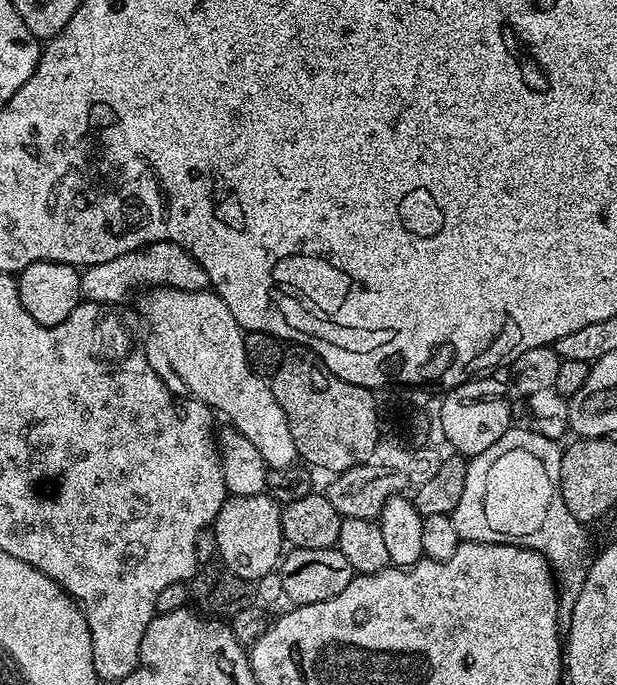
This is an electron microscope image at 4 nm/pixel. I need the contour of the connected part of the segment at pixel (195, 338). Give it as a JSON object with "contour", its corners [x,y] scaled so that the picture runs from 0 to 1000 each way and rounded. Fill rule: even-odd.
{"contour":[[[248,420],[233,428],[235,432],[227,438],[227,455],[233,460],[235,470],[246,477],[248,488],[259,495],[267,528],[279,536],[280,546],[311,571],[306,574],[329,590],[335,590],[345,603],[357,606],[358,601],[374,623],[405,639],[405,645],[412,645],[412,653],[418,663],[425,663],[436,685],[475,682],[483,667],[476,639],[470,639],[464,604],[457,604],[451,581],[444,581],[439,559],[404,534],[395,509],[395,485],[379,458],[373,458],[366,441],[360,441],[357,431],[342,423],[323,426],[287,420]]]}

